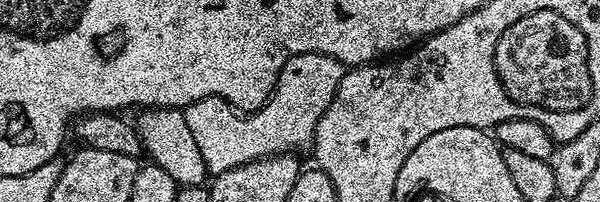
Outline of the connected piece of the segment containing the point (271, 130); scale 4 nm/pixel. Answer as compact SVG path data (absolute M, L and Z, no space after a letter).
M298 54L293 56L279 70L279 79L275 85L275 91L271 98L254 112L240 112L231 106L224 98L206 98L189 104L183 110L185 124L189 124L189 136L197 143L197 149L201 152L201 160L205 160L208 168L222 168L232 170L238 166L244 166L255 162L259 158L271 158L275 154L299 152L303 145L310 143L315 137L315 129L325 116L325 108L333 100L337 88L341 84L345 67L333 56L328 54Z

